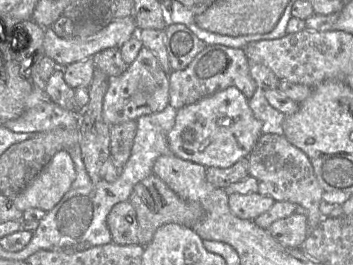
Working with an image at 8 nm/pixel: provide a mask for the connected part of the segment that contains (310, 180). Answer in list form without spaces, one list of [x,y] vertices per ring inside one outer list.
[[[262,134],[248,156],[248,173],[258,181],[258,193],[275,201],[289,201],[308,211],[307,230],[312,231],[322,220],[320,203],[324,190],[320,186],[308,156],[291,144],[284,135]]]

